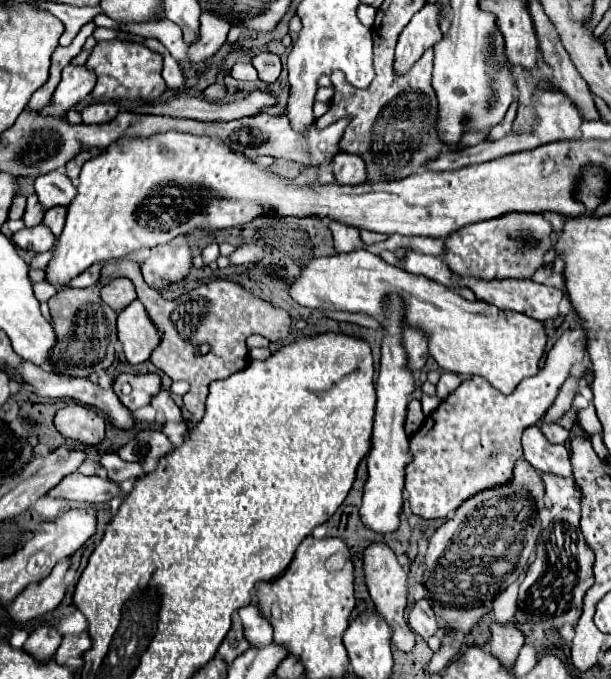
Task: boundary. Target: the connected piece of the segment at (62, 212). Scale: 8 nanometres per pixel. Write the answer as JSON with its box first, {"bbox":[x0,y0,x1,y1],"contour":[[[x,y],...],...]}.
{"bbox":[44,207,66,237],"contour":[[[56,207],[56,209],[48,209],[44,213],[44,225],[54,233],[54,237],[58,237],[64,229],[64,221],[66,221],[66,209],[64,207]]]}

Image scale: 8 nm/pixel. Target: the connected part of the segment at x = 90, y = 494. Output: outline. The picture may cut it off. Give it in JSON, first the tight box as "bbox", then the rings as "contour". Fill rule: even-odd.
{"bbox":[46,473,124,503],"contour":[[[72,473],[70,477],[66,477],[60,485],[56,485],[54,489],[50,489],[50,493],[46,493],[50,497],[62,497],[68,501],[86,501],[86,503],[106,503],[112,497],[120,495],[124,497],[124,493],[118,489],[116,483],[112,483],[110,479],[102,479],[102,477],[86,477],[82,473]]]}

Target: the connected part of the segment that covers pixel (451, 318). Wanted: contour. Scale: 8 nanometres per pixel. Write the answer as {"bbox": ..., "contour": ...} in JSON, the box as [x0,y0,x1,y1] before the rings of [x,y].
{"bbox":[288,251,546,395],"contour":[[[368,251],[312,259],[302,267],[298,279],[290,283],[288,293],[302,307],[356,311],[376,319],[382,317],[382,297],[386,293],[402,293],[408,311],[406,325],[418,325],[418,329],[430,333],[430,355],[436,363],[452,373],[480,375],[504,395],[510,395],[522,379],[538,373],[538,363],[546,349],[546,331],[540,321],[484,301],[466,301],[456,291],[392,267]]]}

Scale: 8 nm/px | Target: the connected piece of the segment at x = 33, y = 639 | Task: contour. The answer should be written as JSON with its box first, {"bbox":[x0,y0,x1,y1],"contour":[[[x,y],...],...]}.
{"bbox":[24,625,62,661],"contour":[[[42,625],[42,627],[38,627],[38,629],[26,639],[24,651],[28,651],[30,655],[34,655],[36,659],[42,659],[42,661],[44,661],[44,659],[50,659],[50,657],[56,653],[60,641],[62,641],[62,633],[60,633],[56,627],[52,627],[52,625]]]}

